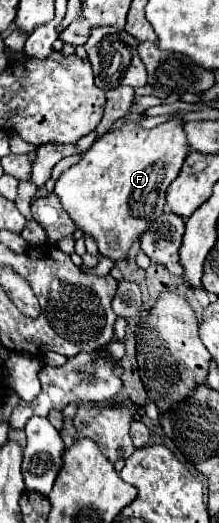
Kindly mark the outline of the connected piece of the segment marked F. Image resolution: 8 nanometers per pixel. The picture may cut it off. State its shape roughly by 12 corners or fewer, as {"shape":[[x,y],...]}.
{"shape":[[182,121],[94,141],[54,193],[124,261],[190,153]]}

